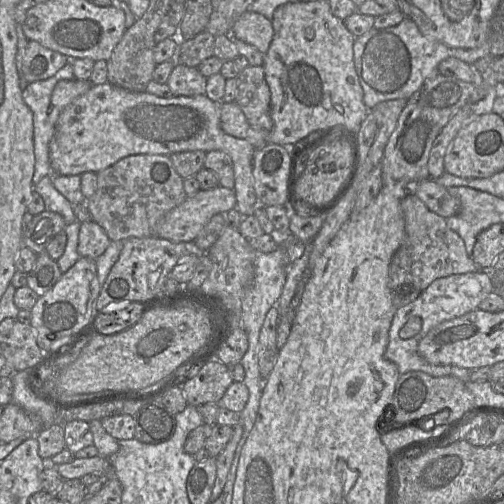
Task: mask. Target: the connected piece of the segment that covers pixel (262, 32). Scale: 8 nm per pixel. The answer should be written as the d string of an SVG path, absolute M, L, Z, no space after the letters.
M247 10L235 21L230 35L265 54L270 47L274 30L271 20L259 13Z

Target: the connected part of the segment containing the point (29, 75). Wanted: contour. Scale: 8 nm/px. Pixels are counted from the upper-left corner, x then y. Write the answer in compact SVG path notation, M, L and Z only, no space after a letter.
M29 40L22 62L24 78L29 83L46 80L63 68L70 58Z

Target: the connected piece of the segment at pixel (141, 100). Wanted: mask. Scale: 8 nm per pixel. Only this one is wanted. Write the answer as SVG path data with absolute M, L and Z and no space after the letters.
M109 82L93 85L60 113L54 135L49 142L50 165L54 175L70 176L81 175L85 172L98 173L130 155L160 154L170 156L188 151L219 150L227 153L233 162L236 209L243 216L249 216L259 205L253 177L253 158L256 148L246 139L236 138L225 133L221 128L220 116L221 102L213 101L206 95L161 98L147 92L131 92Z

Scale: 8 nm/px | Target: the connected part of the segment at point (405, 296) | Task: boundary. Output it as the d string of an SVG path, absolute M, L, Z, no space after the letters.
M408 192L400 204L405 236L391 259L388 274L388 286L397 308L414 301L438 278L483 270L468 255L463 239L447 226L446 219L430 211L415 194Z

